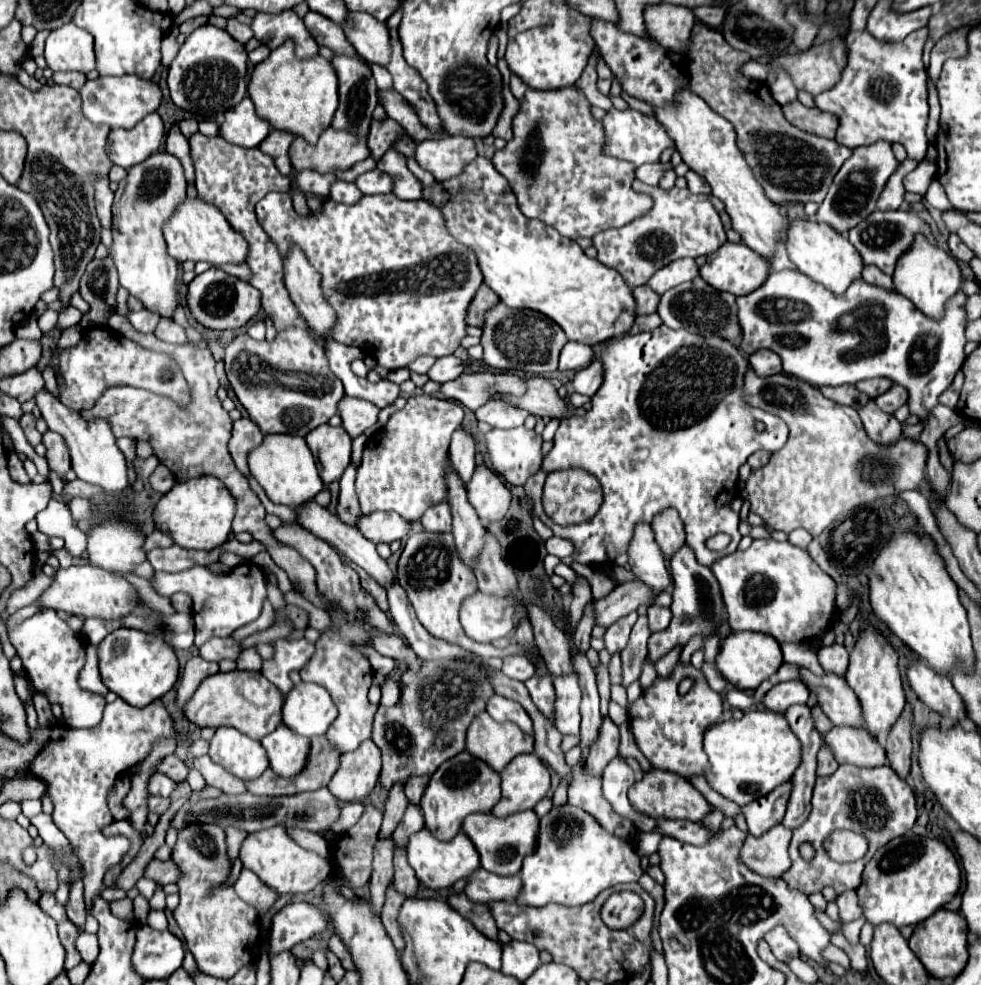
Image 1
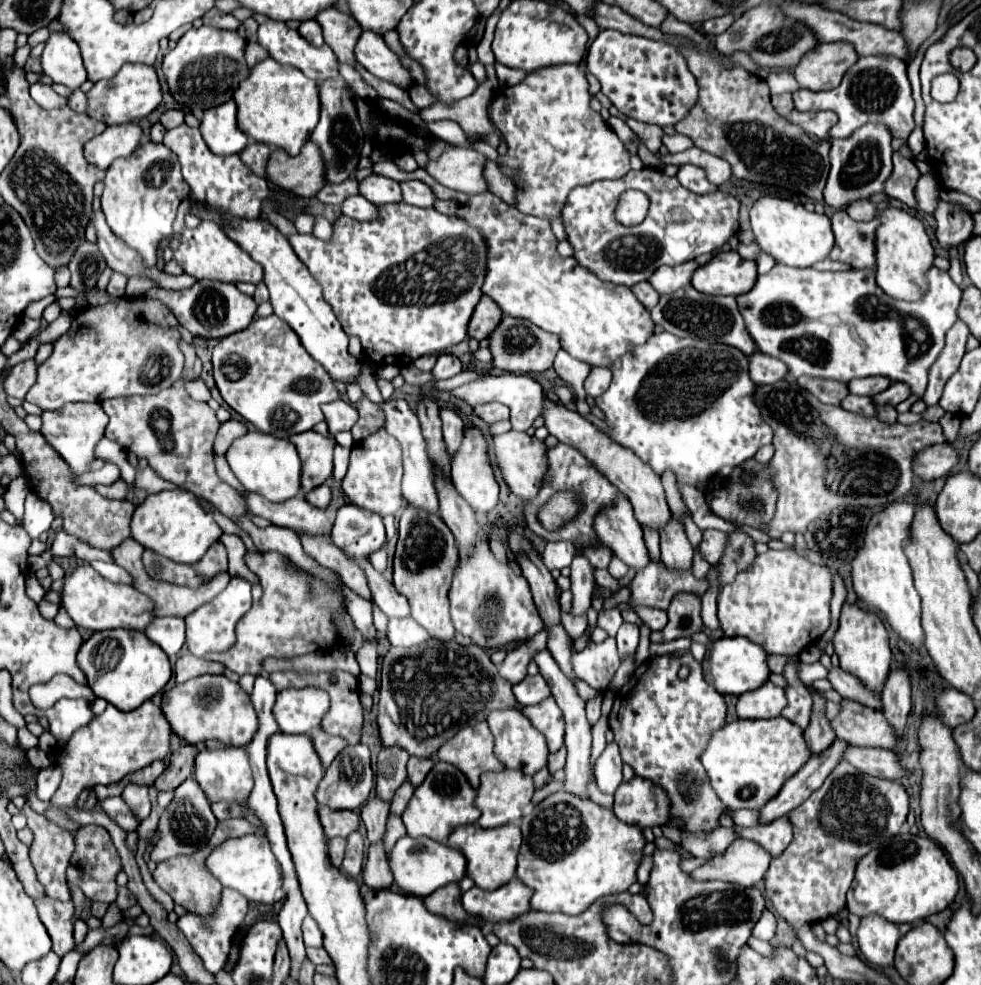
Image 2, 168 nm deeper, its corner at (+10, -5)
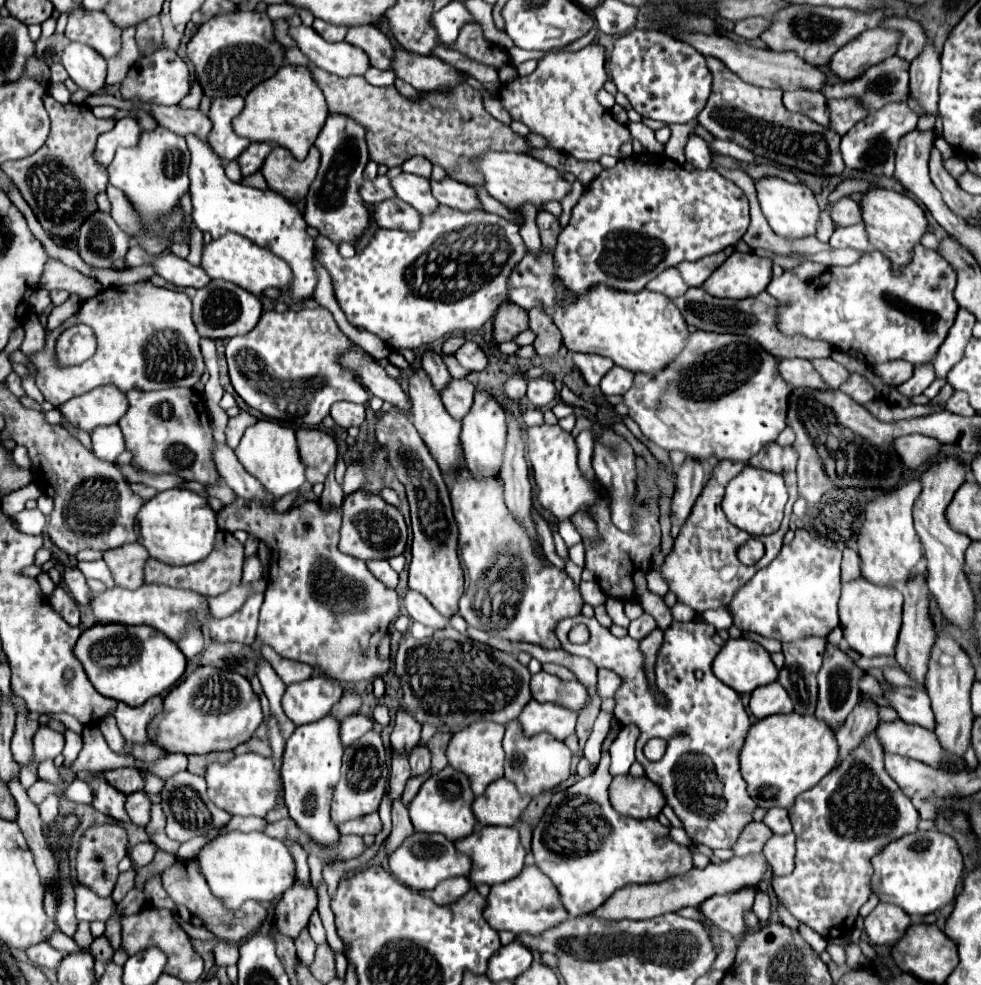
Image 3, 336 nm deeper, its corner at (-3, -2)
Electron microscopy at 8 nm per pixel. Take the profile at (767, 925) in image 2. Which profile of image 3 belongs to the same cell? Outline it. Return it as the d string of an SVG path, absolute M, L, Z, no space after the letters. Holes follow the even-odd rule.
M760 892L760 896L756 896L754 914L758 916L758 920L760 920L762 924L768 924L772 910L770 910L770 898L768 898L768 894L766 894L766 892Z

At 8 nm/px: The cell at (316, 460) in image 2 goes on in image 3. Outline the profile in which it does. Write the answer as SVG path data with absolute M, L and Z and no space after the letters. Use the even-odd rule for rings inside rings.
M300 428L296 430L296 438L300 456L306 464L306 480L310 484L324 482L338 460L336 440L318 428Z

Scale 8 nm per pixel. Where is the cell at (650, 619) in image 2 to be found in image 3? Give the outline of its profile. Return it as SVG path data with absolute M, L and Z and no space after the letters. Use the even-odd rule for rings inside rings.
M676 604L674 608L672 608L672 618L674 618L674 622L690 622L692 618L694 618L694 610L692 608L688 608L686 604Z

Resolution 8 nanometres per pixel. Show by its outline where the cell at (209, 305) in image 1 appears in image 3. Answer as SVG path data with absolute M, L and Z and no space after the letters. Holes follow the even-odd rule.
M212 280L208 286L196 290L196 288L178 288L192 300L192 320L198 328L198 334L202 338L232 338L236 334L250 332L260 316L262 316L262 300L260 296L232 284L226 280Z

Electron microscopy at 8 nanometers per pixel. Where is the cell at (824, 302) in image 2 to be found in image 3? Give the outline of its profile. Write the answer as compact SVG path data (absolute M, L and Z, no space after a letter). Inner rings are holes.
M924 246L916 248L916 256L908 268L904 268L902 276L892 276L888 260L880 256L876 250L868 250L858 262L852 266L834 266L828 268L814 280L804 280L794 272L784 272L774 278L766 292L778 300L778 316L776 326L784 336L806 336L810 340L824 340L832 344L836 350L854 356L856 360L878 366L890 360L906 360L912 366L930 364L948 336L958 312L958 304L954 300L956 288L956 270L952 264L942 258L938 252L928 250Z

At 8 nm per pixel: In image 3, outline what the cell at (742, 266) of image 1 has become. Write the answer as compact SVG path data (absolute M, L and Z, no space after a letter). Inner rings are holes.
M734 252L714 274L702 284L712 296L758 296L772 280L772 260L756 254Z

